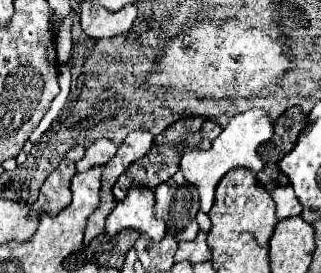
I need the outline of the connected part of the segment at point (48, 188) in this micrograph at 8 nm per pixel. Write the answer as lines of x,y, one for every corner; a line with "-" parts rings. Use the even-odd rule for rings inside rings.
72,148
60,166
46,178
40,188
36,204
32,204
32,214
58,214
70,204
70,180
76,174
76,162
84,156
84,148

